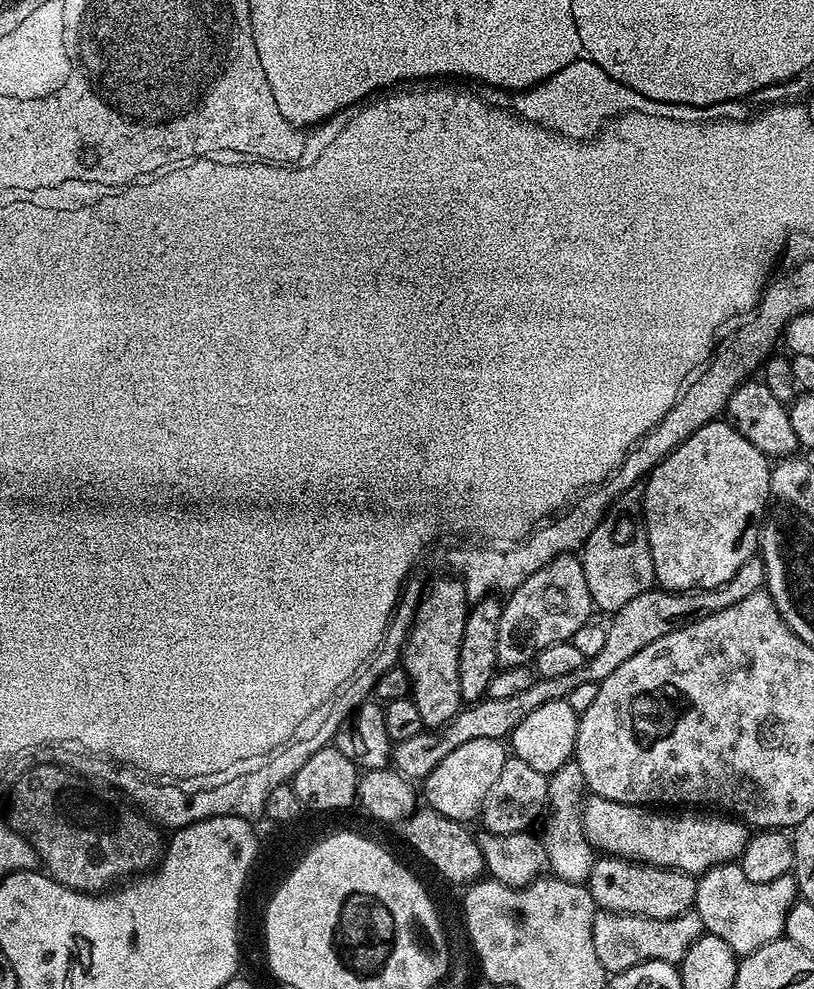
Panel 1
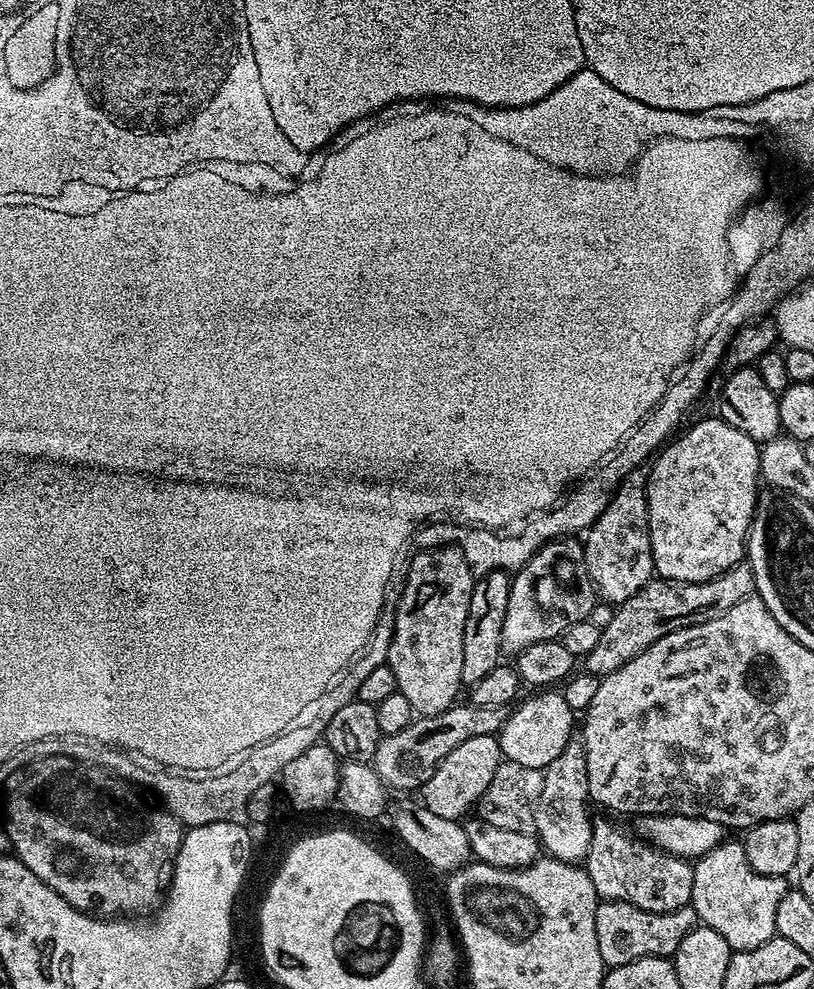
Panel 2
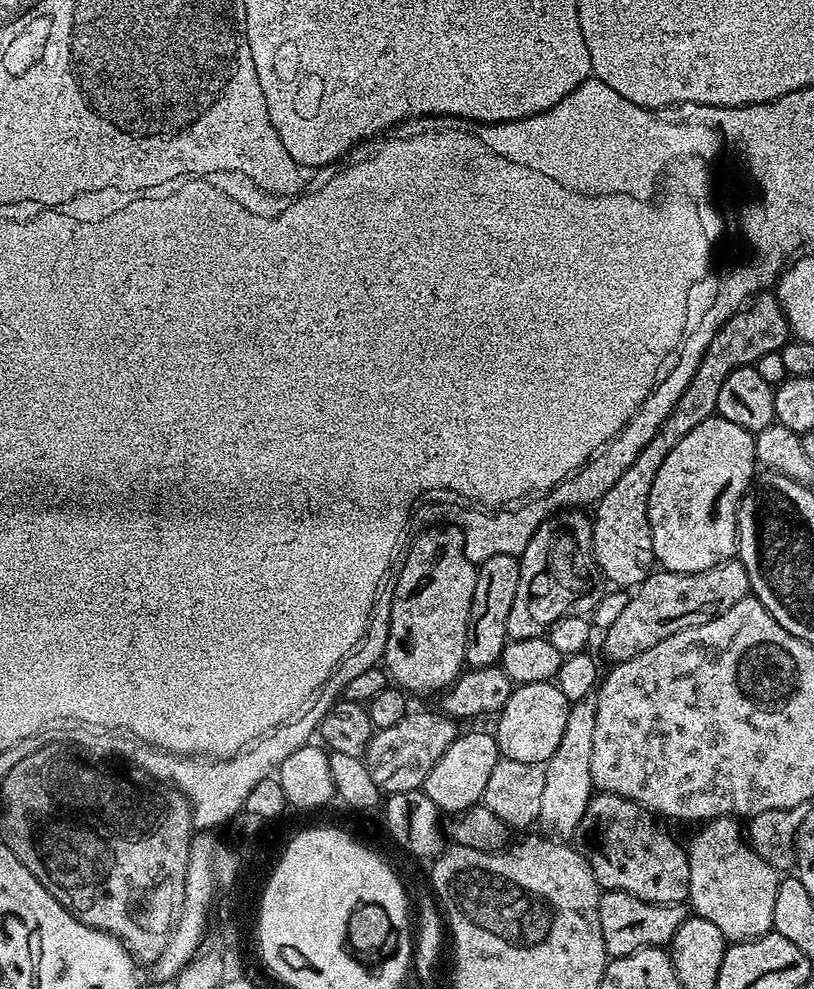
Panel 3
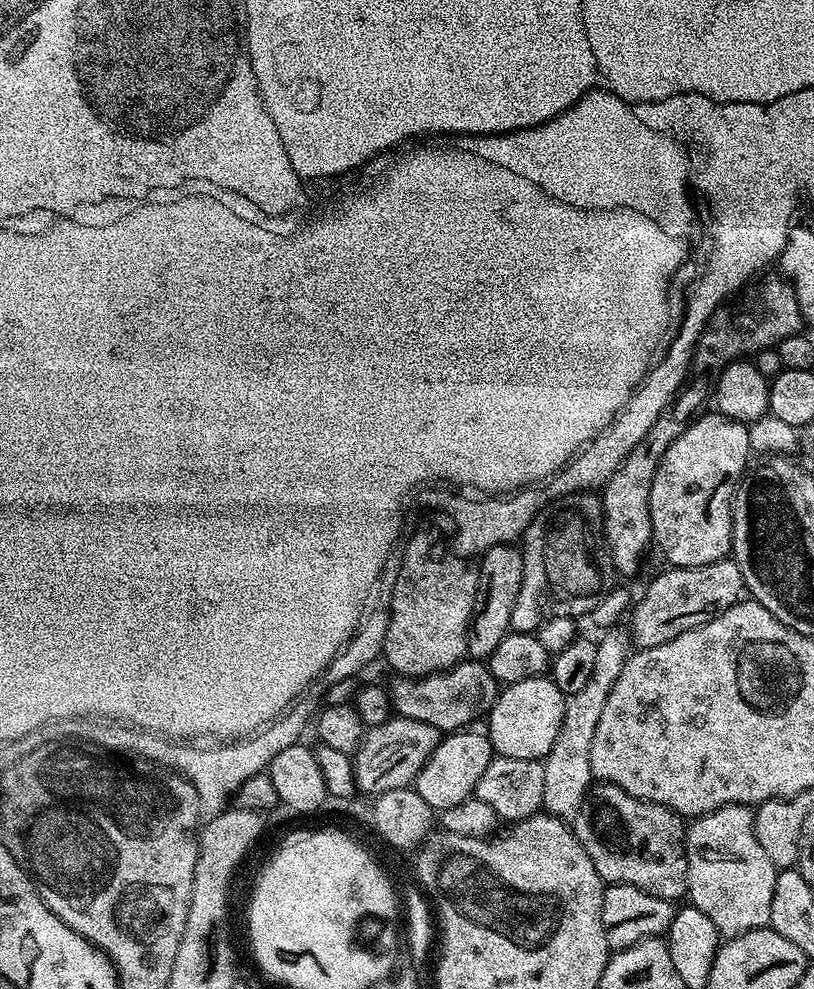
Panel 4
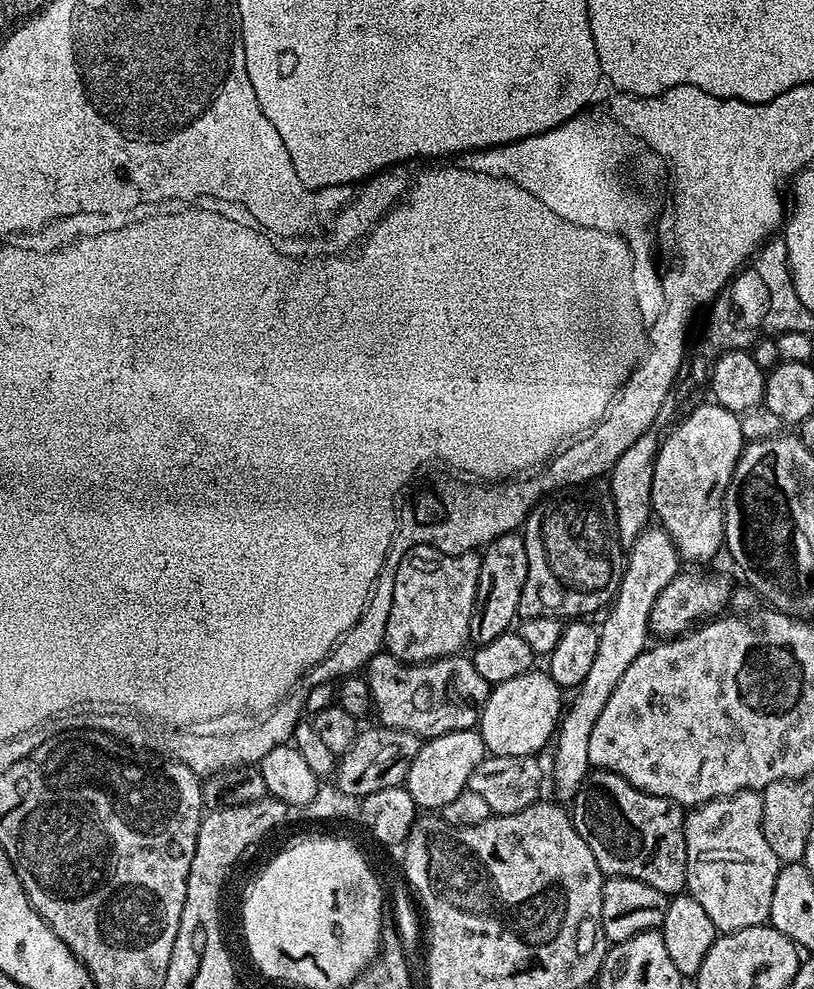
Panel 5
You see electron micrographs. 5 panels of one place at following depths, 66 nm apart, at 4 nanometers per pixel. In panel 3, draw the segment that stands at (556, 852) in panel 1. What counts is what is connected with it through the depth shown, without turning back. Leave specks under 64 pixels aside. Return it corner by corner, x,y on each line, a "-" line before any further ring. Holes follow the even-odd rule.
588,695
573,703
566,714
566,731
558,750
544,765
546,783
542,789
542,806
540,807
539,827
552,838
572,838
580,832
582,814
592,801
594,789
590,774
590,758
594,754
594,718
596,717
596,697

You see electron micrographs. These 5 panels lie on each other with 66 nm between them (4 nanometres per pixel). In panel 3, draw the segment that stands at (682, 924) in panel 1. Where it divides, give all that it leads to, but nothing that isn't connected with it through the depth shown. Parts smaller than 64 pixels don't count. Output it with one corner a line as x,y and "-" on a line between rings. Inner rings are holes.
601,891
598,902
598,922
602,925
602,942
609,957
612,958
634,954
643,948
664,948
671,945
674,934
678,934
678,926
682,926
682,922
686,922
689,915
690,908
687,903
642,902
642,898
634,898
634,894
625,892

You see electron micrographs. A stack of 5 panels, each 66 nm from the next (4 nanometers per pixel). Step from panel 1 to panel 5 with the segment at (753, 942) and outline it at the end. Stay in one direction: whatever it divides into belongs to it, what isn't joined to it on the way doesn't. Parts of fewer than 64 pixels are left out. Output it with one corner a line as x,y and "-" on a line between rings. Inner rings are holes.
749,790
696,805
687,813
684,833
686,892
706,910
717,933
737,932
746,930
746,926
768,923
774,882
778,882
782,865
764,837
761,793

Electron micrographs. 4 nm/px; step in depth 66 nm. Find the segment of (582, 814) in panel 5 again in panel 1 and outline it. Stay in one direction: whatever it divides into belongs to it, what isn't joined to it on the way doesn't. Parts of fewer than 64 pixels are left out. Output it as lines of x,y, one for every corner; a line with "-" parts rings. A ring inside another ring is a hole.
604,854
594,862
586,887
597,909
638,914
646,918
674,918
683,912
693,911
696,881
695,875
676,868
659,868
653,864
642,864
639,860

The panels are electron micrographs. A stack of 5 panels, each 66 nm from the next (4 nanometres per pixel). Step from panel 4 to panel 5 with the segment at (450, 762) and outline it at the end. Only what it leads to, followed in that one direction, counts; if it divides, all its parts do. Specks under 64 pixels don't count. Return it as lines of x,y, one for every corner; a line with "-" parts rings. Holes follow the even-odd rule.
471,728
425,739
418,754
414,754
414,762
410,762
406,781
408,793
410,798
414,798
417,809
443,810
446,802
452,801
468,787
470,774
474,774
474,766
478,766
485,755
486,749
479,731

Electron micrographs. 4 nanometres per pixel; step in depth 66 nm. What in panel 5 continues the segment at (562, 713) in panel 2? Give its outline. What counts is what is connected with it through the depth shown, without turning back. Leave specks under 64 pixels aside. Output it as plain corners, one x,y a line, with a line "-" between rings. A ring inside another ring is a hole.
533,670
495,685
480,712
478,731
485,749
493,756
536,756
551,745
561,722
562,689
547,671

